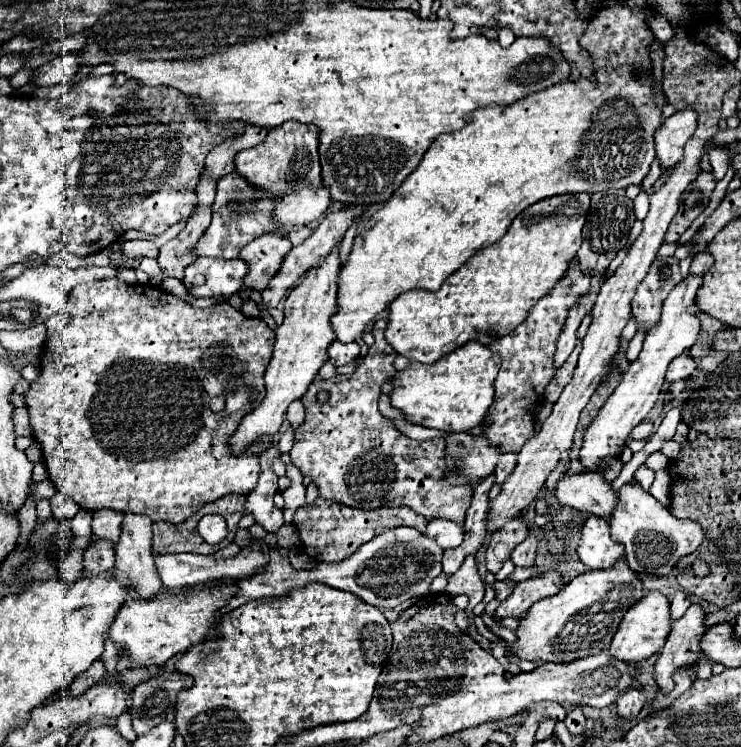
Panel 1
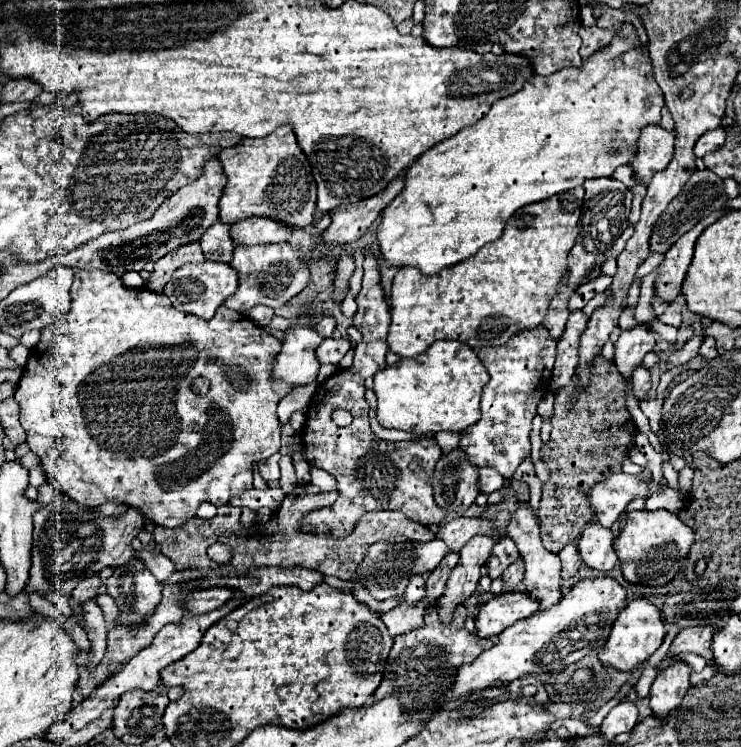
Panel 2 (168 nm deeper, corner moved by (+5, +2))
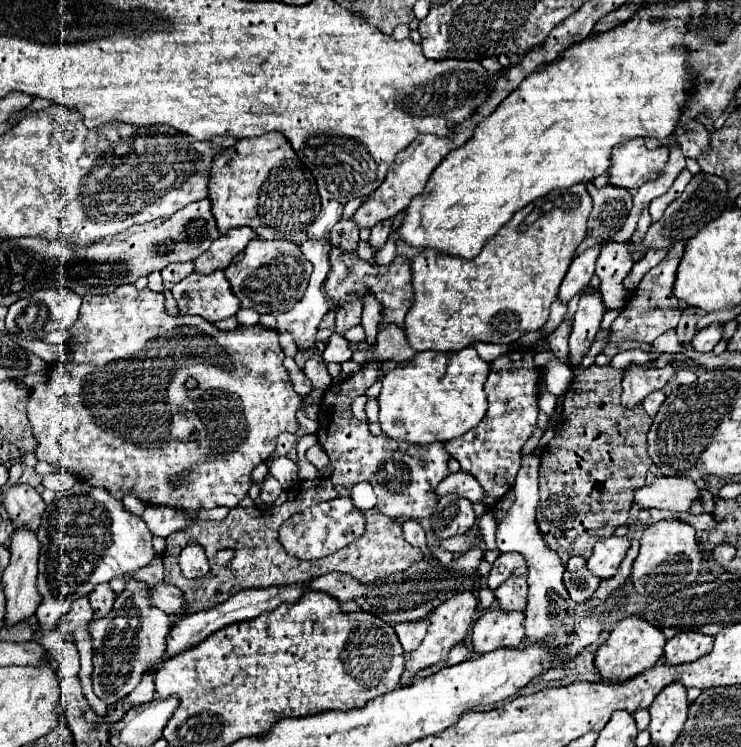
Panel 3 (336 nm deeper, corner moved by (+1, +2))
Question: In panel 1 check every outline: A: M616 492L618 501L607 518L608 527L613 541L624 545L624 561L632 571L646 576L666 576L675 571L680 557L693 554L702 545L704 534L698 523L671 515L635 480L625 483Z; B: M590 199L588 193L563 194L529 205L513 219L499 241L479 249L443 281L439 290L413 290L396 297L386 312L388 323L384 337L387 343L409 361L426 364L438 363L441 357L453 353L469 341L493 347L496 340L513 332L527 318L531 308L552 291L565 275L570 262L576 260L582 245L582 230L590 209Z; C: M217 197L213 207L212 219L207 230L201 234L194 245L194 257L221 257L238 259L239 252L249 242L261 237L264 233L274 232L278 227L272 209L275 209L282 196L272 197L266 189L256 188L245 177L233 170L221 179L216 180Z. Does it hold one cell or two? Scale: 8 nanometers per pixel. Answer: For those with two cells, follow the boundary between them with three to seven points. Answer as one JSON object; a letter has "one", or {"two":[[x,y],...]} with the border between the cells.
{"A":"one","B":"one","C":"one"}

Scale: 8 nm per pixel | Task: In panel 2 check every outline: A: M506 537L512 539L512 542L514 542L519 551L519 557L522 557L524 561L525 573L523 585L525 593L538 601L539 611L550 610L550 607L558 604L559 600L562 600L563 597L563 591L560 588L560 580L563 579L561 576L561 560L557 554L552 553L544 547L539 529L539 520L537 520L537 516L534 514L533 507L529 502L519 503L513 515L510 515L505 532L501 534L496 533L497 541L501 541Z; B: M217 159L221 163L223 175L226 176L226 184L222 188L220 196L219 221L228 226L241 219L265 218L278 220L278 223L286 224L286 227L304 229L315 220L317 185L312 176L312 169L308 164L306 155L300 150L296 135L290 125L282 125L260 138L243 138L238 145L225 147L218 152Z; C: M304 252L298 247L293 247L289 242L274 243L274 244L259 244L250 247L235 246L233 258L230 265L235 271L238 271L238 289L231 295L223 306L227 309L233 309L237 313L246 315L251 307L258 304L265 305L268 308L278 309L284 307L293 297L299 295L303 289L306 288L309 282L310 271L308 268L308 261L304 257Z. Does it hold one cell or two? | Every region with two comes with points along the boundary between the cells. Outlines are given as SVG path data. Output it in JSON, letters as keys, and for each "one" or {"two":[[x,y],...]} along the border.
{"A":"one","B":"one","C":"one"}

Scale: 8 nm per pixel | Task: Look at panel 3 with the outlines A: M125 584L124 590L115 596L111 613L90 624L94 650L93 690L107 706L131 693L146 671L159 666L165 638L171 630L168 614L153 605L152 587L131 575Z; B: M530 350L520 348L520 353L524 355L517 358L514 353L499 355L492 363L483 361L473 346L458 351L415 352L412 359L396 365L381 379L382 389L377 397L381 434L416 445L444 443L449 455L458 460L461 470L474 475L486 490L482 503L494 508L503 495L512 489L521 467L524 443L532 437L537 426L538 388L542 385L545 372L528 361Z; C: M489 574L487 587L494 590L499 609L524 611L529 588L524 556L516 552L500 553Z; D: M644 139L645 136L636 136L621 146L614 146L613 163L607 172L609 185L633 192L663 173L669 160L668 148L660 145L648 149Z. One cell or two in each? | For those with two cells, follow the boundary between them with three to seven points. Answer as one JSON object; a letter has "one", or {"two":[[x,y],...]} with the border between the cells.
{"A":"one","B":{"two":[[489,363],[489,372],[484,383],[487,401],[485,414],[476,426],[444,443]]},"C":{"two":[[526,576],[518,573],[510,574],[494,590]]},"D":"one"}

